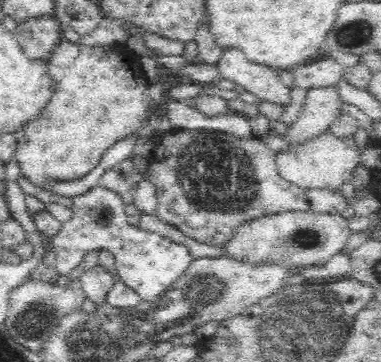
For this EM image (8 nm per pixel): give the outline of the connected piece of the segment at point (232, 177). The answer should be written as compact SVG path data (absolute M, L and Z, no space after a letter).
M175 128L165 131L147 160L147 177L157 188L155 214L199 243L221 246L243 221L261 213L291 209L312 209L341 214L348 207L341 192L301 189L285 181L275 164L276 153L255 140L220 131Z

